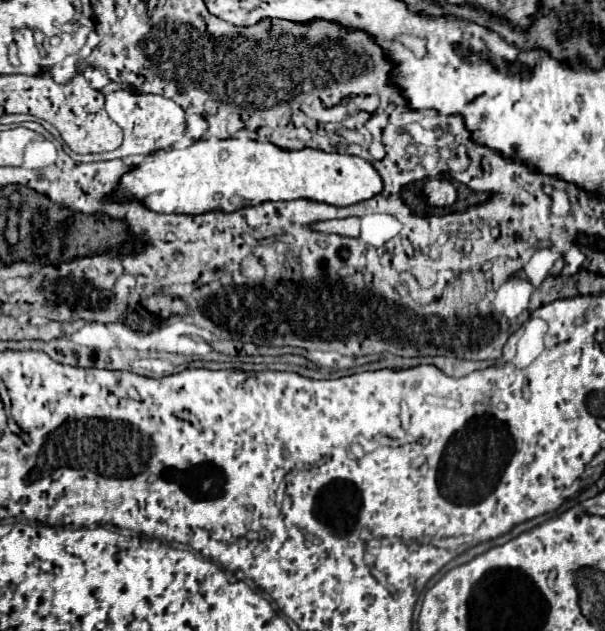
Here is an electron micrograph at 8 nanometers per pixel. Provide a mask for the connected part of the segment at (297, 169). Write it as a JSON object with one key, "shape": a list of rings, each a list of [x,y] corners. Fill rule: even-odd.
{"shape":[[[209,139],[209,141],[197,141],[187,149],[155,155],[137,163],[137,171],[129,171],[129,175],[121,177],[121,191],[117,191],[117,195],[121,195],[121,199],[125,199],[125,195],[133,195],[133,199],[141,199],[145,207],[157,213],[199,215],[213,209],[231,213],[243,207],[251,207],[255,203],[287,201],[287,199],[311,199],[327,205],[345,207],[371,199],[381,191],[381,187],[383,181],[373,169],[373,165],[355,155],[325,153],[317,149],[285,151],[275,147],[273,143],[257,143],[251,139]]]}

